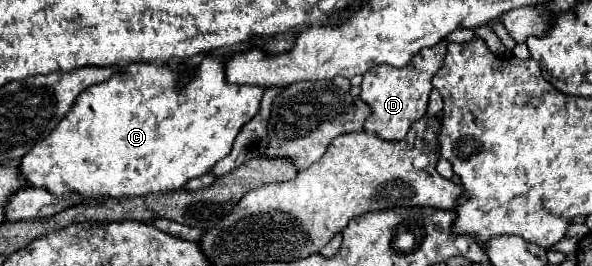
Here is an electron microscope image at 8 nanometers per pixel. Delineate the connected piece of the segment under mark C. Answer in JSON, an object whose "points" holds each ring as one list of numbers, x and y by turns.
{"points":[[205,55,197,65,197,73,183,89,177,85,179,69,185,67,165,63,127,65,111,79,87,87,51,135,39,141,21,159,19,175,25,177,27,187,45,187,45,191,55,197,79,195,83,199,121,199,179,191,189,179,209,173,219,159,229,155,241,127,259,111,265,89,225,83,223,57,219,55]]}

